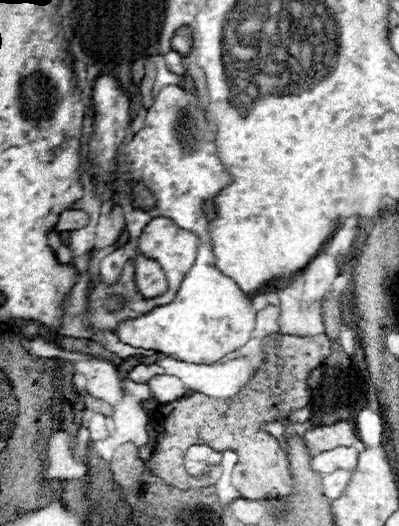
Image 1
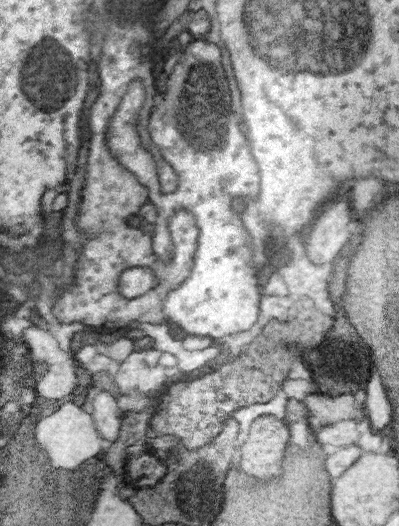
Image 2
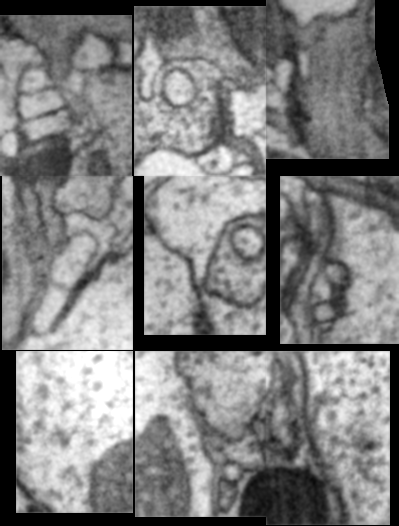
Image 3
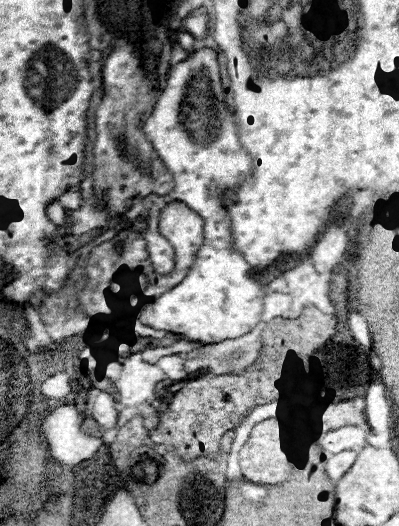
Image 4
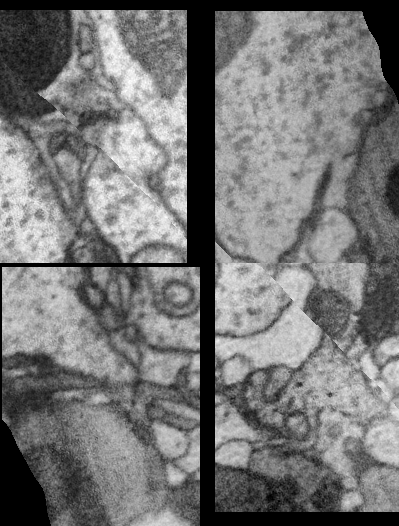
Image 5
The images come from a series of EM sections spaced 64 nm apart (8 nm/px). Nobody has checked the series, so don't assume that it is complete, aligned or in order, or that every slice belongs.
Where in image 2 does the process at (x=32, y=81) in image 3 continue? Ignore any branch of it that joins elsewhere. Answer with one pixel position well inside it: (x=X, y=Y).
(x=337, y=464)

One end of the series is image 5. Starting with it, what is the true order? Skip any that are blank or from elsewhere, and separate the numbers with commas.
5, 3, 1, 4, 2

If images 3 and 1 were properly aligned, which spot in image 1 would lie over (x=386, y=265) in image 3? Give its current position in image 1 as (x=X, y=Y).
(x=18, y=260)

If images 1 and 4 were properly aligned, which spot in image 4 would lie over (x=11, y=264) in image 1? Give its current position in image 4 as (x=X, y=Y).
(x=21, y=243)

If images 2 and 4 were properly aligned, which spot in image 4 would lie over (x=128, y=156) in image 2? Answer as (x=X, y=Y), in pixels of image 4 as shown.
(x=128, y=156)

